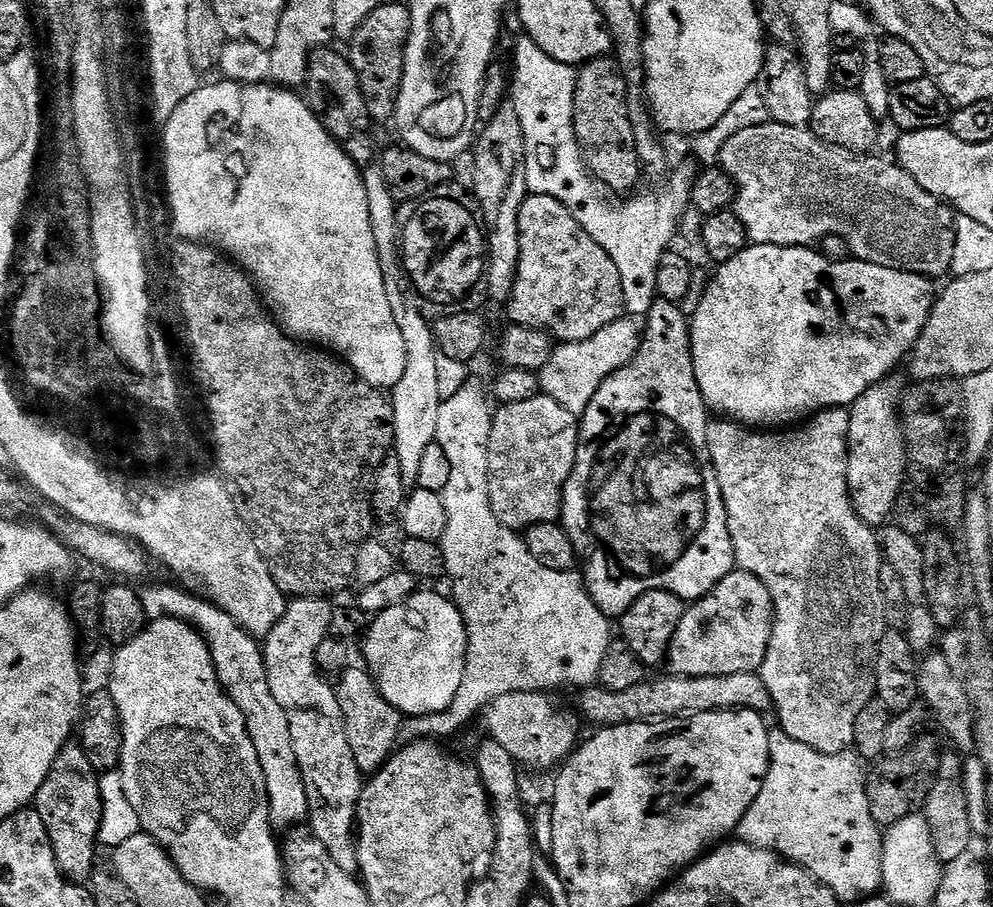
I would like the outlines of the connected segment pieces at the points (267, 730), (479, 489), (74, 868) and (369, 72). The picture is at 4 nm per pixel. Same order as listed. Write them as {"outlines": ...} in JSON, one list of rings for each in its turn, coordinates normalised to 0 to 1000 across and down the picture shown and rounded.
{"outlines":[[[[149,644],[145,649],[140,649],[143,673],[149,678],[150,685],[170,679],[173,684],[185,685],[204,701],[213,722],[222,755],[246,784],[246,795],[256,818],[256,827],[260,827],[260,840],[264,845],[268,862],[270,892],[275,910],[279,914],[294,913],[297,908],[305,910],[310,903],[308,867],[302,852],[300,836],[296,836],[296,818],[292,818],[292,796],[288,796],[288,783],[284,783],[284,778],[280,778],[276,771],[276,765],[272,765],[263,707],[253,701],[243,688],[236,686],[236,681],[232,681],[217,666],[205,659],[199,662],[195,658],[198,656],[184,647],[176,647],[171,644]]],[[[470,421],[451,442],[444,444],[441,452],[439,490],[445,492],[449,505],[453,508],[453,531],[446,540],[449,558],[449,584],[441,598],[448,611],[450,638],[455,639],[454,660],[463,671],[469,699],[469,739],[465,739],[465,756],[457,765],[457,774],[441,787],[416,789],[405,798],[405,811],[408,817],[430,816],[455,811],[462,803],[467,803],[475,793],[496,772],[506,770],[506,765],[529,761],[557,761],[567,755],[587,760],[603,751],[606,739],[606,725],[616,711],[618,692],[613,680],[596,662],[592,646],[583,630],[563,631],[554,628],[528,601],[528,592],[521,583],[506,580],[493,558],[493,527],[491,526],[491,488],[497,450],[492,433],[487,433],[483,423]]],[[[80,819],[65,820],[58,836],[54,836],[54,845],[50,845],[50,853],[46,853],[46,862],[42,862],[38,871],[34,890],[46,911],[46,920],[61,961],[74,972],[92,971],[99,956],[97,935],[103,906],[103,875],[101,856],[95,845],[91,845]]],[[[392,2],[389,7],[381,7],[365,23],[349,50],[351,53],[348,54],[348,61],[356,77],[360,78],[369,120],[376,133],[394,133],[398,129],[401,104],[407,85],[407,65],[414,28],[414,8],[410,3]]]]}

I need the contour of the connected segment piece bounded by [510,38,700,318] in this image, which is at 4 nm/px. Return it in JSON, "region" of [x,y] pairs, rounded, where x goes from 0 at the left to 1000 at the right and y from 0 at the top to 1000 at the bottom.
{"region":[[[524,42],[520,49],[520,54],[516,57],[516,66],[514,65],[514,114],[518,117],[518,121],[522,121],[522,135],[526,135],[526,148],[530,152],[530,201],[532,202],[533,213],[542,216],[553,216],[554,218],[562,218],[562,223],[566,223],[566,227],[570,227],[570,232],[574,232],[574,236],[578,236],[578,240],[582,240],[582,247],[586,249],[586,254],[590,254],[590,258],[594,258],[594,262],[598,262],[598,267],[602,267],[602,271],[606,271],[606,276],[610,276],[610,280],[614,280],[614,284],[618,284],[618,293],[622,293],[622,303],[626,307],[626,324],[628,325],[628,343],[633,350],[649,351],[652,350],[654,342],[659,337],[659,333],[663,330],[663,289],[667,284],[667,280],[674,277],[678,272],[677,264],[681,260],[681,250],[684,249],[689,236],[696,230],[697,214],[699,203],[705,191],[705,183],[697,176],[691,176],[685,180],[674,191],[673,202],[660,206],[660,212],[649,212],[647,214],[625,218],[623,215],[614,214],[613,208],[609,207],[599,194],[592,187],[591,181],[588,179],[588,172],[584,169],[582,161],[582,152],[578,143],[578,99],[580,98],[581,76],[575,71],[567,71],[558,64],[554,64],[554,60],[550,60],[550,55],[546,55],[546,51],[542,51],[542,46],[531,42]]]}

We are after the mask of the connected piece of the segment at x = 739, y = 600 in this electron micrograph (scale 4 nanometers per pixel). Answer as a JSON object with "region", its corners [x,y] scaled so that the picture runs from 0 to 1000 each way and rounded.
{"region":[[[739,628],[731,633],[706,662],[694,665],[689,671],[687,686],[683,686],[683,695],[679,695],[677,711],[673,718],[671,736],[676,744],[707,748],[723,743],[764,742],[767,730],[771,725],[771,717],[775,712],[775,699],[779,676],[775,650],[759,633]]]}

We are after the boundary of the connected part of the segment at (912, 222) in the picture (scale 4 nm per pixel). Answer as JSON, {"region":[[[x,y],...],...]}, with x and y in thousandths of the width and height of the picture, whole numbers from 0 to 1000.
{"region":[[[774,135],[755,139],[751,143],[743,143],[743,148],[739,148],[739,152],[735,152],[735,157],[731,157],[725,162],[723,181],[734,194],[740,197],[743,204],[739,233],[741,239],[752,249],[753,264],[757,269],[782,269],[789,273],[808,273],[821,270],[834,260],[846,260],[855,268],[856,279],[863,287],[871,287],[877,291],[892,293],[909,300],[922,300],[925,304],[936,307],[944,307],[943,304],[951,302],[953,304],[958,299],[960,291],[962,250],[951,240],[950,224],[928,207],[911,185],[906,184],[905,180],[895,176],[886,170],[860,170],[856,165],[846,163],[843,159],[832,157],[813,140],[801,141],[800,139]]]}

